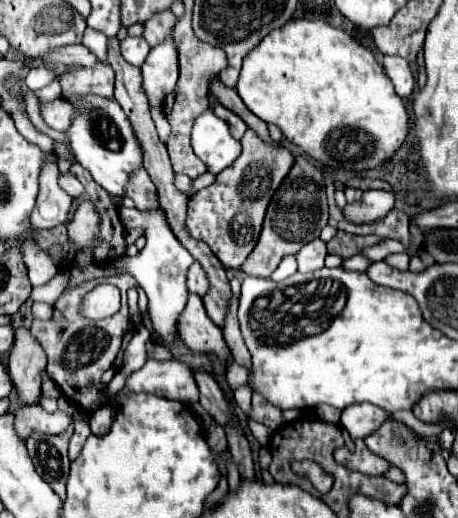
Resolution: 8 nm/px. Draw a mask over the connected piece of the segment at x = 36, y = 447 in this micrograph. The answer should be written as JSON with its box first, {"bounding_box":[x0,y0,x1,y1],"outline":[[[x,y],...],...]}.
{"bounding_box":[26,425,74,501],"outline":[[[70,425],[60,435],[36,433],[26,441],[26,449],[36,465],[36,471],[60,495],[62,501],[66,499],[66,479],[70,473],[68,441],[72,433],[74,433],[74,427]]]}

